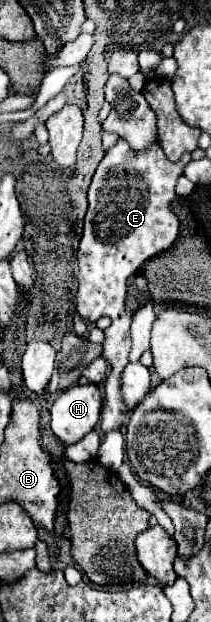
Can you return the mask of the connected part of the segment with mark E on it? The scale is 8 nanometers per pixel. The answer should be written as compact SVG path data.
M118 141L100 161L94 177L92 177L92 185L88 189L88 213L84 219L84 233L80 239L80 247L78 247L78 291L76 291L76 309L82 315L82 319L86 321L98 321L100 317L110 317L112 325L104 329L104 353L102 357L110 363L112 371L104 383L104 411L102 411L102 419L100 419L100 427L102 431L110 431L116 429L120 425L120 413L124 409L122 397L120 397L120 373L128 363L128 351L130 351L130 323L132 323L132 315L126 313L124 309L124 301L126 301L126 289L128 289L128 277L134 275L142 263L146 263L148 259L168 251L168 247L172 247L172 243L178 237L178 219L172 213L172 201L176 197L174 187L178 177L184 173L184 167L190 163L190 153L184 153L180 157L178 163L172 163L162 147L150 147L146 153L134 153L126 141Z

